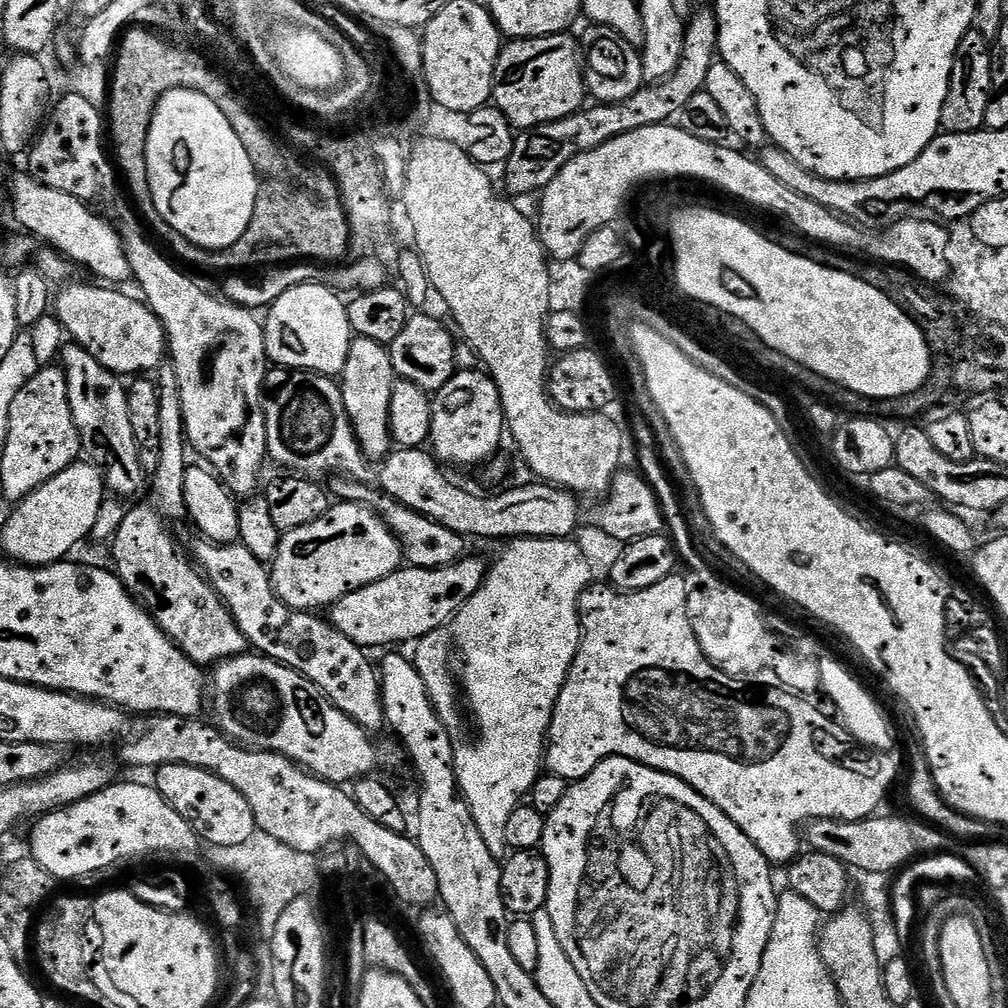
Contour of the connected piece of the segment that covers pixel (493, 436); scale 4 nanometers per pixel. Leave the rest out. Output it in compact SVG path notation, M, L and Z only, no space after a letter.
M457 371L450 382L432 396L430 448L437 461L445 465L457 464L460 468L468 468L471 464L483 465L497 455L500 439L503 436L505 439L506 421L500 407L498 386L487 371L479 371Z

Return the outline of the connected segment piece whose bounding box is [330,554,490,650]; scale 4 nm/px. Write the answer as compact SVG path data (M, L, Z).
M465 555L456 560L450 566L441 568L414 568L411 566L401 566L394 574L374 582L370 586L362 586L350 594L343 596L340 601L333 604L330 609L330 623L337 628L350 642L354 642L359 648L373 650L380 648L383 644L388 646L400 646L396 644L408 644L421 640L426 634L434 630L443 628L456 617L458 610L474 598L474 594L482 586L482 582L488 576L490 564L480 556Z

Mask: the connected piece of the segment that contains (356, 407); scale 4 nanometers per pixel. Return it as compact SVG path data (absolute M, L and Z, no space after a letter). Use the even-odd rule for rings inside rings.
M356 336L353 339L350 354L346 354L346 366L339 374L338 383L342 390L342 402L346 406L346 414L350 418L360 448L364 451L364 457L369 462L383 462L393 455L394 445L390 430L390 394L394 394L397 379L396 371L392 365L392 353L385 345L361 336Z

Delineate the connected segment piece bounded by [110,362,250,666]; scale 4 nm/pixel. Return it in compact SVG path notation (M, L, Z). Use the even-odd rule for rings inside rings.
M171 362L159 369L158 387L158 423L162 425L158 470L150 473L150 491L147 493L149 505L129 507L126 518L122 518L122 526L118 526L116 535L110 541L112 560L116 563L114 571L128 593L151 612L159 628L184 651L186 658L201 666L215 666L221 660L232 660L235 656L245 655L250 645L238 622L234 622L230 610L224 605L224 599L212 589L212 583L194 563L193 557L189 553L187 556L180 549L175 534L168 529L167 518L160 513L184 512L184 483L190 461L180 405L180 387Z

